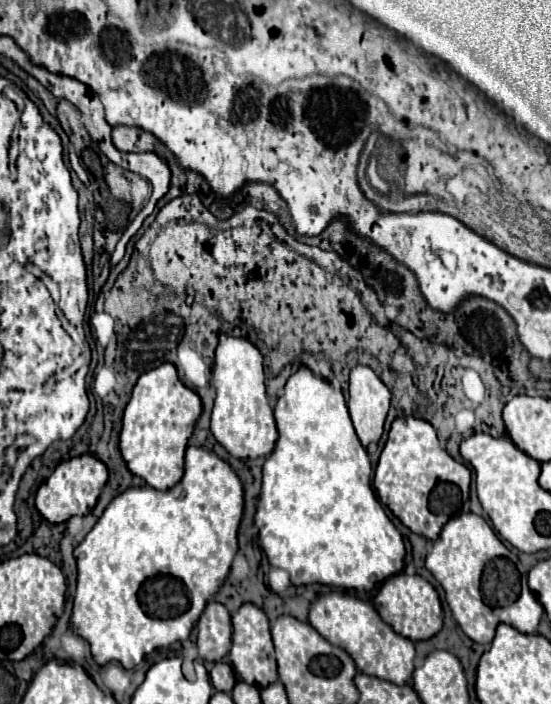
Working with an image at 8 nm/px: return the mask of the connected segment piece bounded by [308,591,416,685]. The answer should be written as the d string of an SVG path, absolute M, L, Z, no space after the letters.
M330 591L312 603L308 621L326 641L344 649L362 673L380 677L396 685L408 685L412 681L416 657L414 643L394 633L392 627L380 619L370 603L358 597L350 597L350 593L346 591Z

